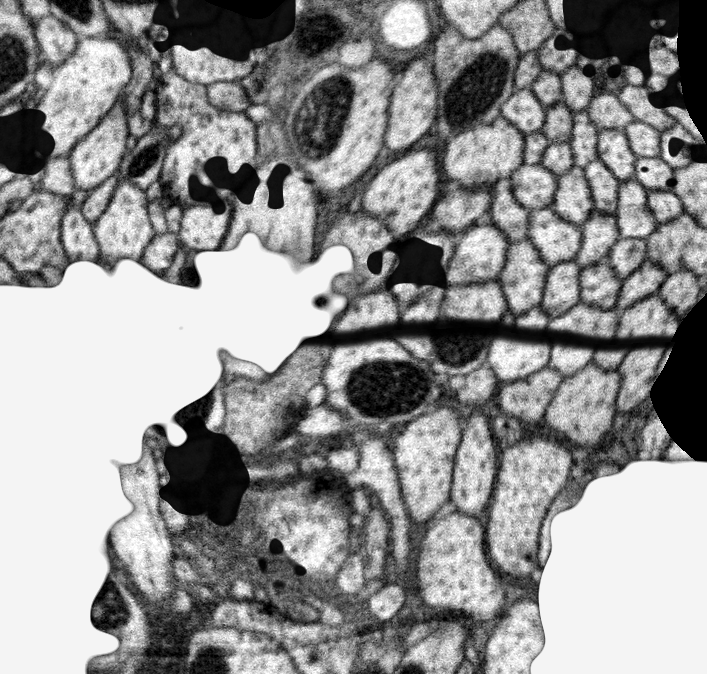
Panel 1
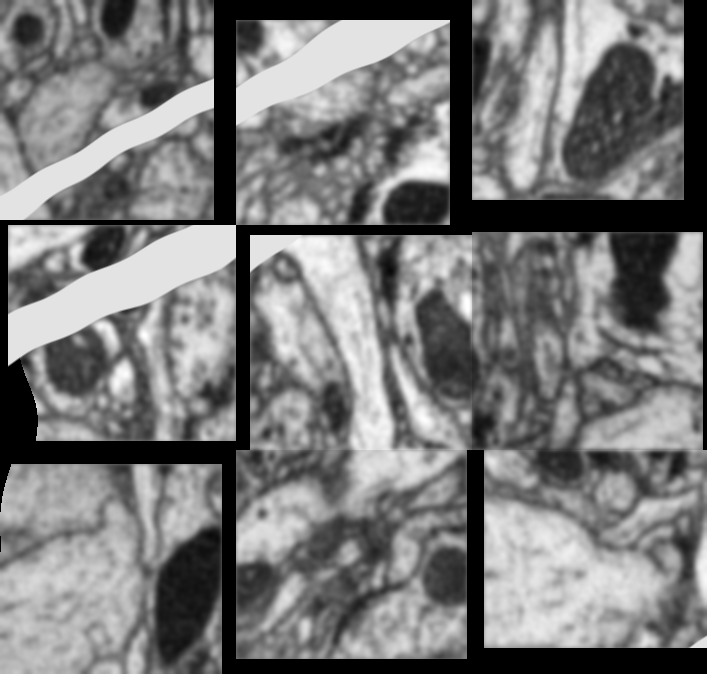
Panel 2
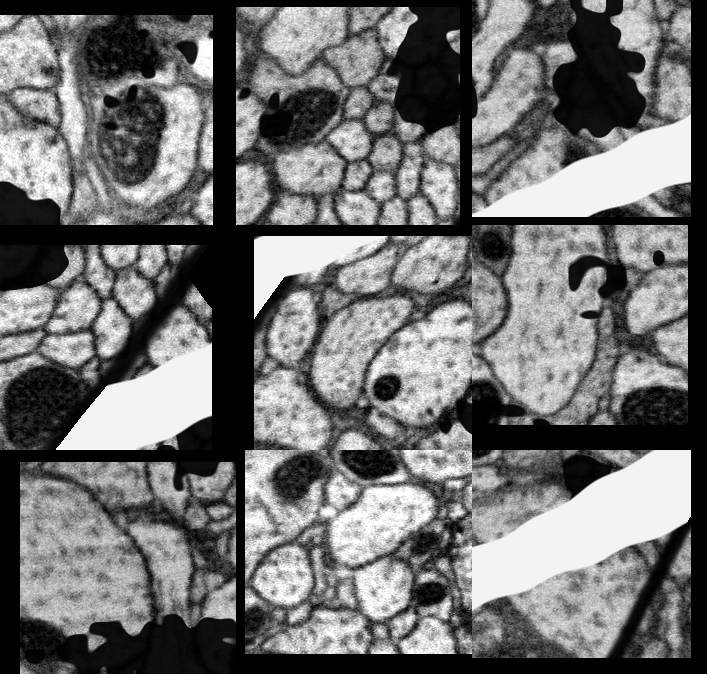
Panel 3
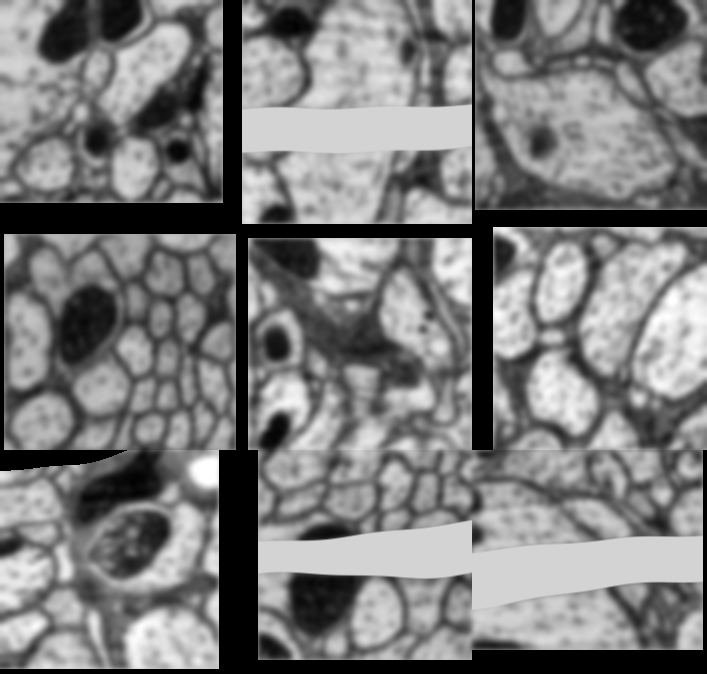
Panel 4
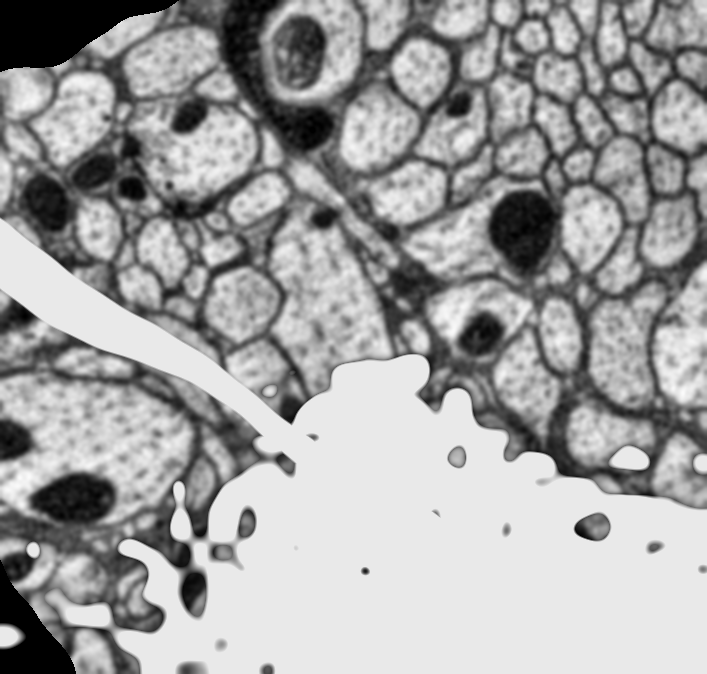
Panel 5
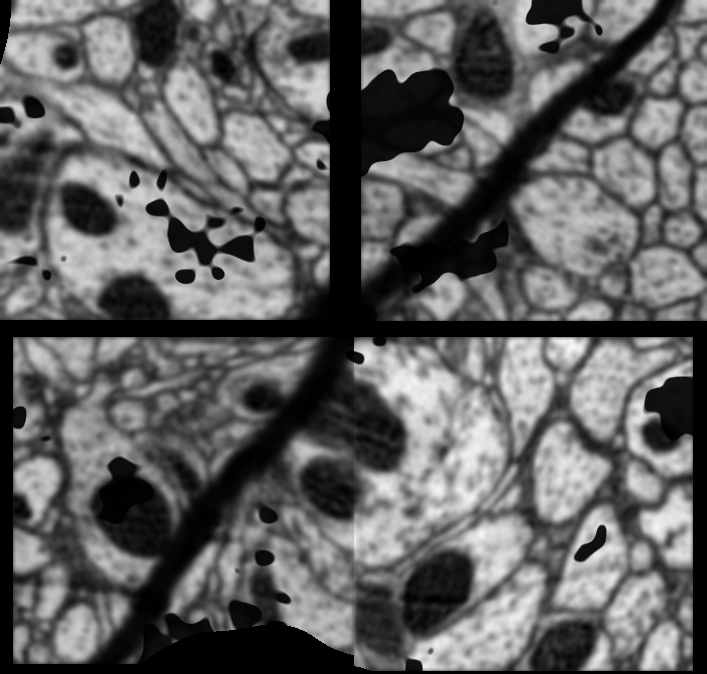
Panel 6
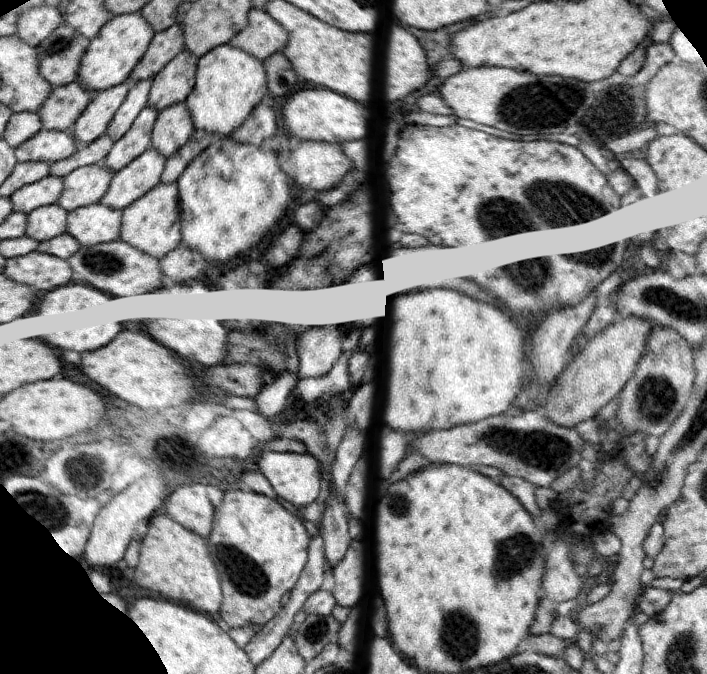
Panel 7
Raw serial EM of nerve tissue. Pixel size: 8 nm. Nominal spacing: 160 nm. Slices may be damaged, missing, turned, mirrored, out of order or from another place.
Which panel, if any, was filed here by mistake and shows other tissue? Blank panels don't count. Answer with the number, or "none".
2

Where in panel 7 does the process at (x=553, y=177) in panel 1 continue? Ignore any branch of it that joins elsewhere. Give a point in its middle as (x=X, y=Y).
(x=47, y=221)

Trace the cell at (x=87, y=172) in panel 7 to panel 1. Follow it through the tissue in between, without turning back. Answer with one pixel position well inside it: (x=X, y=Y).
(x=559, y=237)

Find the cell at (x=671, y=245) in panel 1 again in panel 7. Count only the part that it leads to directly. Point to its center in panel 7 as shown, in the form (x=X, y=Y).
(x=14, y=61)

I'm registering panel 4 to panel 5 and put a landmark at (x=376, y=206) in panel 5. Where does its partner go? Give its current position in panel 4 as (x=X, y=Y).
(x=444, y=50)

